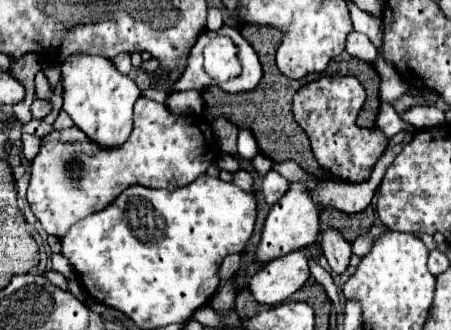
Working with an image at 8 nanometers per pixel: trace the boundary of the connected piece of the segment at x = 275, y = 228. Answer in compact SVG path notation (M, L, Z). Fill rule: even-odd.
M296 185L296 187L288 189L286 195L278 203L272 205L272 209L264 221L260 243L252 255L254 263L264 265L276 257L296 251L298 247L312 245L318 235L318 211L320 211L320 207L310 199L310 195L306 193L306 187Z

